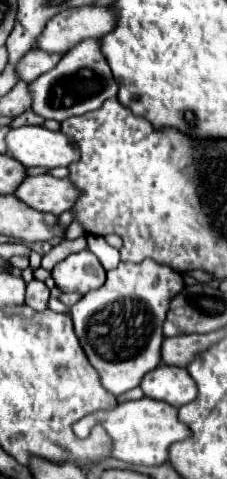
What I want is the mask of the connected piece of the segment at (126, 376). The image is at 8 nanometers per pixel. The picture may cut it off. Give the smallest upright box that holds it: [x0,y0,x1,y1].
[70,259,184,395]

